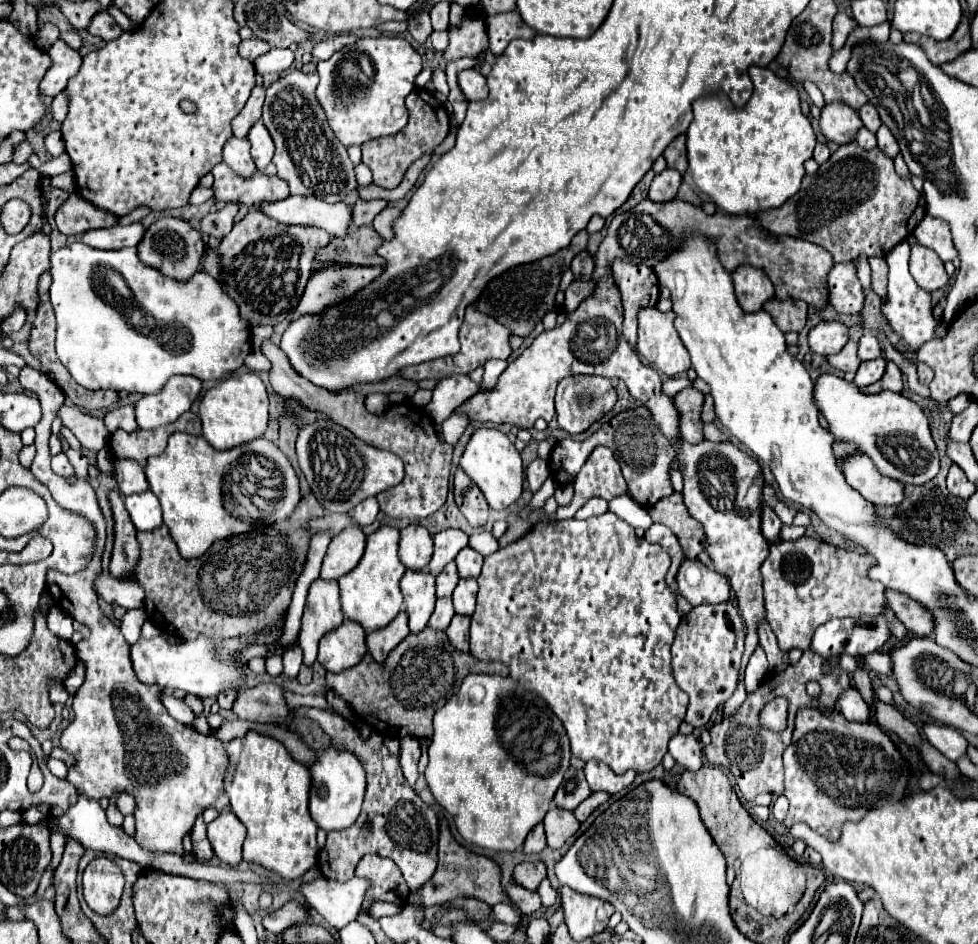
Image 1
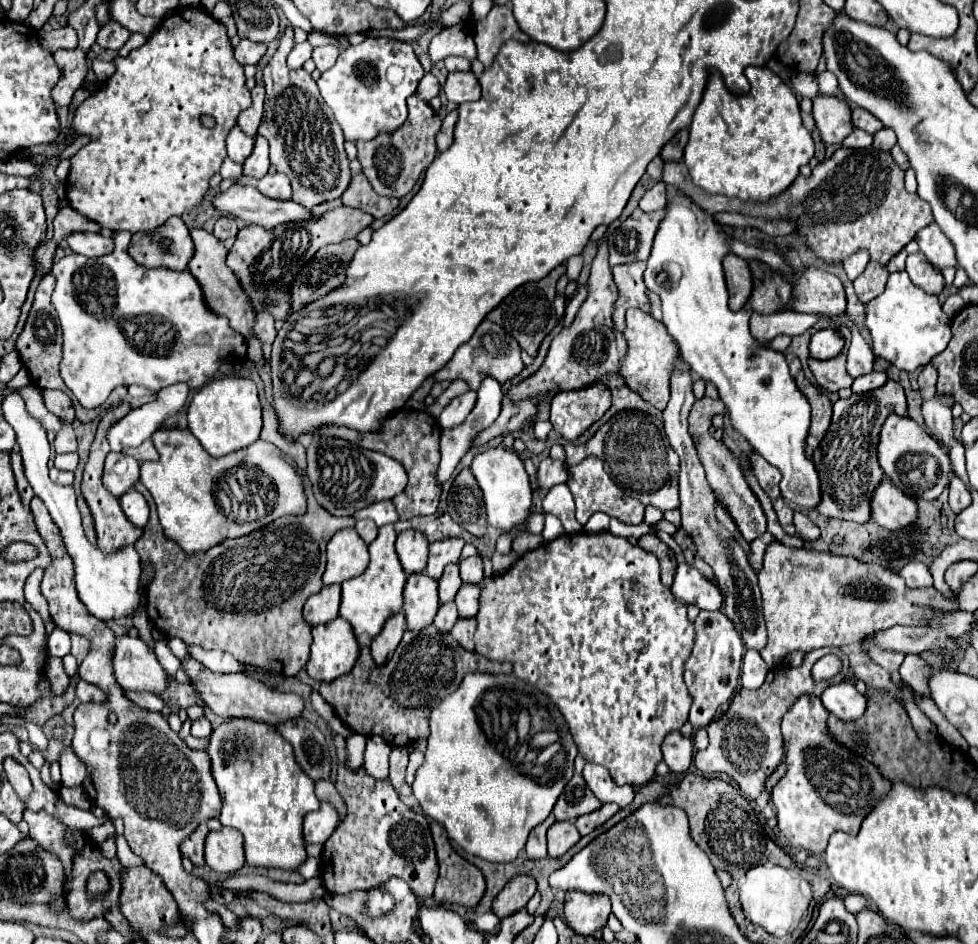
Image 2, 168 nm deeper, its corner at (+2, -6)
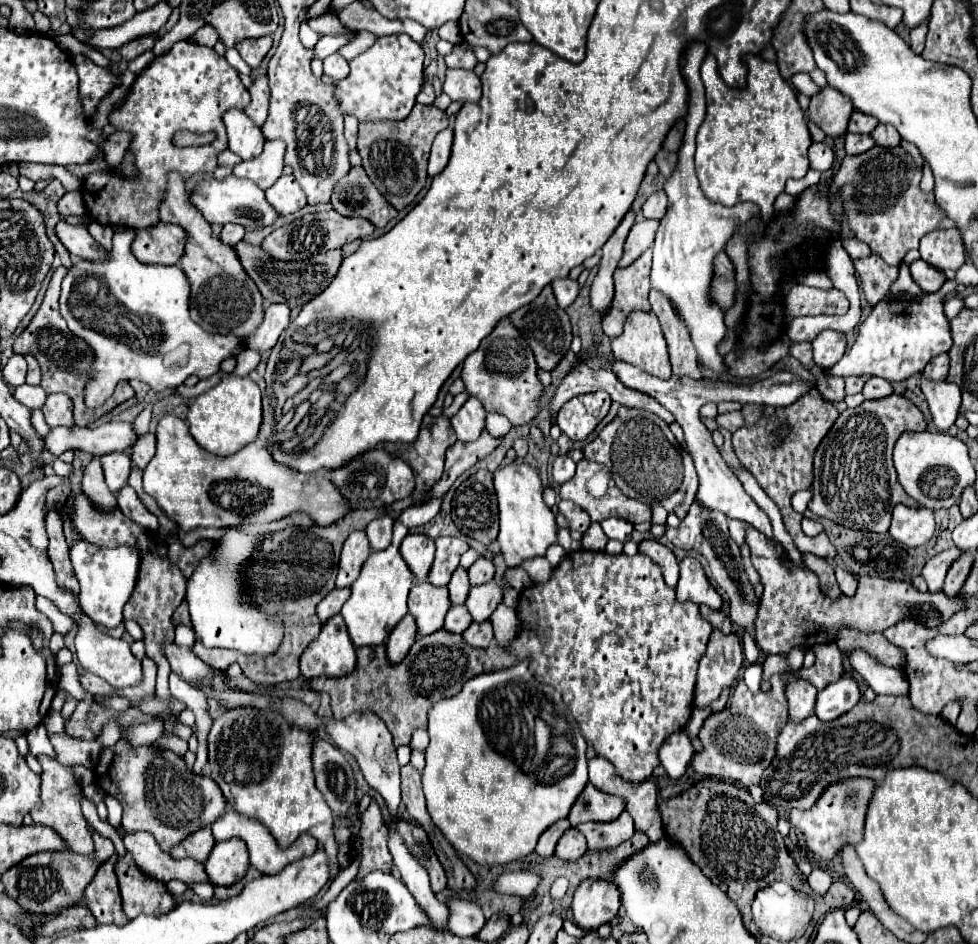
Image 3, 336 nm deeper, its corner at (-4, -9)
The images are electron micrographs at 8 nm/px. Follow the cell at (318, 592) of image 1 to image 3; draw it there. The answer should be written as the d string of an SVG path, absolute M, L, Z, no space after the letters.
M335 588L331 590L319 604L317 604L317 616L321 622L327 622L331 616L341 612L343 604L347 602L351 590L349 588Z

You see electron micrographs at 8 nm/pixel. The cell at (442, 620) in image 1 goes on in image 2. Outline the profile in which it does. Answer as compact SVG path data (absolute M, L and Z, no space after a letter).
M445 603L445 605L441 605L439 611L437 611L435 627L439 627L439 631L451 631L451 627L455 625L457 619L459 619L459 615L457 615L455 603Z

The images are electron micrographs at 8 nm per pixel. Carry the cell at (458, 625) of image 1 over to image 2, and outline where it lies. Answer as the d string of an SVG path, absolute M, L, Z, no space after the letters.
M459 619L455 623L455 627L451 629L451 635L459 641L461 647L465 647L467 651L473 651L475 645L473 645L473 633L477 629L477 621L475 619Z

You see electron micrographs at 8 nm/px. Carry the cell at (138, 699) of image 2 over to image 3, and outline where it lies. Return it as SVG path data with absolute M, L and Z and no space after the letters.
M89 672L79 675L79 681L82 687L92 695L108 697L114 690L117 690L100 677Z

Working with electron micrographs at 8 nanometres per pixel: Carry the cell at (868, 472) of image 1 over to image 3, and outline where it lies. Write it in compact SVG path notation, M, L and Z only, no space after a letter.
M897 504L893 508L889 534L899 542L905 542L907 546L921 546L927 540L931 540L933 532L935 532L933 510L925 506L909 508L905 504Z

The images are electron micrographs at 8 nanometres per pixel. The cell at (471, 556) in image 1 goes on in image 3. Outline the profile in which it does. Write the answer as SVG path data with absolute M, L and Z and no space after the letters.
M479 556L479 560L469 568L469 580L471 580L471 586L477 586L477 584L485 584L493 578L495 574L495 566L489 558L485 556Z

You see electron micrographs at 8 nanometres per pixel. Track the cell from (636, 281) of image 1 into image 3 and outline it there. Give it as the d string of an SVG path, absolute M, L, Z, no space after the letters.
M647 250L637 262L627 268L615 270L615 298L609 314L603 318L603 332L609 338L617 338L623 332L623 324L633 310L651 310L649 308L649 266L651 250Z

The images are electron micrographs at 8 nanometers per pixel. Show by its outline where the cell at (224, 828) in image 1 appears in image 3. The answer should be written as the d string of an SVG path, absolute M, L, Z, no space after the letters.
M229 838L217 842L205 862L205 870L209 874L211 884L215 886L231 886L239 882L249 868L249 850L241 838Z

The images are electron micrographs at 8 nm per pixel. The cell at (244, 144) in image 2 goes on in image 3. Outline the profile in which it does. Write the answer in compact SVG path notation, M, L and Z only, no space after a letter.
M229 110L225 116L227 136L229 136L229 150L239 154L243 160L257 158L263 150L265 136L259 126L255 126L245 112L241 110Z

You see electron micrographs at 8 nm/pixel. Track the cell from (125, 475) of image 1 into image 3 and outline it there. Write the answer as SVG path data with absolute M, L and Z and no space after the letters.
M113 452L101 456L103 472L105 472L105 482L111 492L119 492L129 478L131 472L131 458L125 452Z

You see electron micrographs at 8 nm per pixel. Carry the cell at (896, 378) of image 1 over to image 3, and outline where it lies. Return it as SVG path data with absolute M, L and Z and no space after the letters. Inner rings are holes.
M899 394L865 400L857 408L843 410L815 452L813 500L809 502L809 510L815 516L829 518L855 530L887 532L895 504L919 506L913 498L905 498L905 490L897 480L891 460L893 444L905 430L925 430L925 426L919 408ZM861 454L863 470L853 470L853 466L861 466Z

